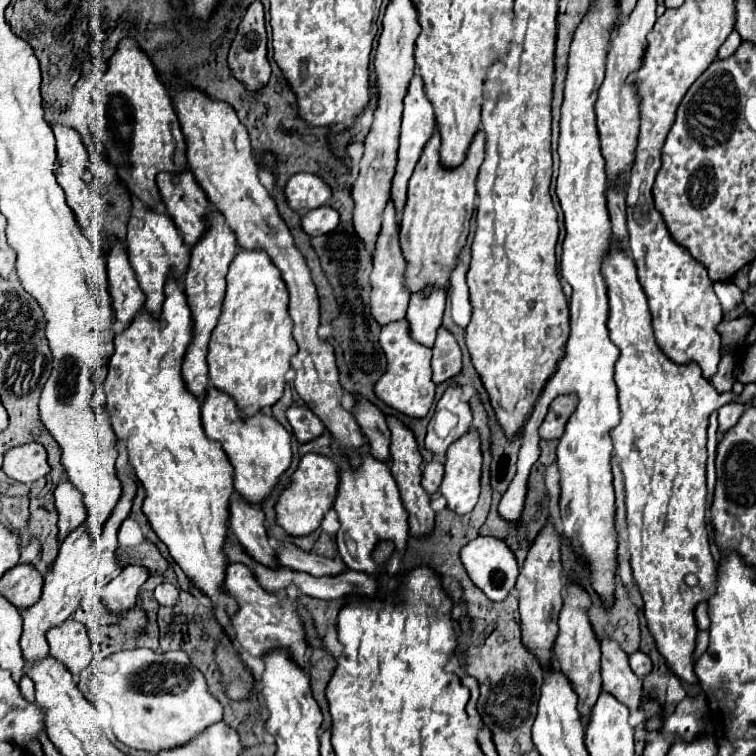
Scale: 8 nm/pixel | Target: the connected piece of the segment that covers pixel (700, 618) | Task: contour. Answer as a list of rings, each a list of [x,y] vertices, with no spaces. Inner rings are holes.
[[[699,603],[695,609],[695,621],[699,629],[709,629],[709,615],[707,615],[707,603]]]

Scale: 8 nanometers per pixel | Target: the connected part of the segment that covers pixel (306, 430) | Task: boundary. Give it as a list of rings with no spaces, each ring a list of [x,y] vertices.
[[[291,405],[287,409],[287,419],[291,423],[293,435],[299,443],[313,441],[323,433],[323,423],[321,419],[307,407],[307,405]]]

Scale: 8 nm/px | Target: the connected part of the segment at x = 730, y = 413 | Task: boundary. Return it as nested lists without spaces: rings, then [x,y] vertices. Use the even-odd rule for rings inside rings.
[[[727,403],[727,405],[723,405],[719,409],[719,435],[725,433],[727,429],[731,429],[737,423],[737,419],[739,419],[739,415],[743,411],[739,407],[741,407],[739,403]],[[737,409],[739,409],[739,413],[737,413]]]

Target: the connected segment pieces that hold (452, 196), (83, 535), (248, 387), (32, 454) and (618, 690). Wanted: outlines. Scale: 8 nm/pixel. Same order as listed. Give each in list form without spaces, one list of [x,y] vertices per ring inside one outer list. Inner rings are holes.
[[[479,129],[467,149],[465,161],[453,169],[447,169],[441,159],[439,159],[439,147],[441,147],[441,137],[439,131],[435,131],[431,135],[431,139],[427,141],[421,159],[409,179],[409,191],[407,191],[407,205],[403,211],[403,219],[401,219],[401,245],[403,245],[403,255],[407,257],[407,279],[409,279],[409,291],[415,293],[419,289],[423,289],[429,283],[437,283],[439,287],[447,287],[449,285],[449,273],[455,267],[455,261],[467,241],[467,233],[469,233],[469,219],[471,213],[475,209],[475,179],[479,173],[479,167],[483,163],[483,155],[485,155],[485,135]]]
[[[119,477],[123,493],[119,497],[119,503],[115,505],[111,517],[107,519],[103,533],[99,539],[93,539],[91,533],[87,531],[87,521],[81,523],[75,531],[71,531],[59,547],[59,555],[57,561],[51,567],[51,573],[45,575],[45,587],[43,587],[43,595],[41,599],[23,609],[23,637],[21,637],[21,649],[23,649],[23,659],[27,665],[31,665],[33,661],[45,659],[49,653],[49,645],[47,645],[47,631],[61,625],[65,619],[69,619],[77,607],[81,605],[89,583],[95,583],[101,573],[111,573],[115,571],[115,549],[117,549],[117,531],[119,525],[129,517],[131,505],[133,505],[133,497],[137,491],[137,485],[131,477]]]
[[[239,249],[229,265],[227,291],[219,321],[211,333],[207,363],[211,383],[229,393],[247,415],[271,407],[283,395],[289,359],[297,349],[287,305],[285,281],[267,253]]]
[[[25,443],[5,453],[3,471],[21,483],[33,483],[49,473],[47,451],[39,443]]]
[[[601,639],[601,675],[603,675],[603,691],[615,695],[631,713],[639,711],[643,701],[643,683],[631,671],[627,655],[615,645],[615,641]]]

